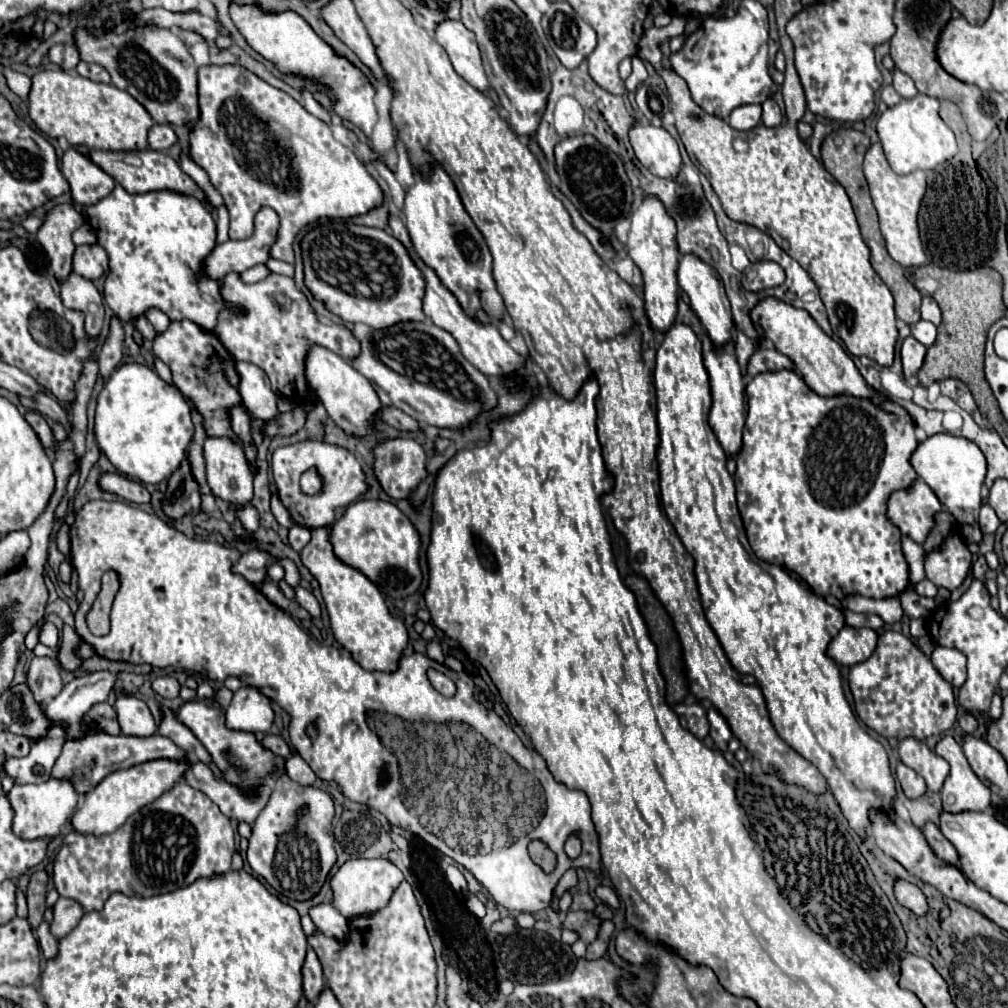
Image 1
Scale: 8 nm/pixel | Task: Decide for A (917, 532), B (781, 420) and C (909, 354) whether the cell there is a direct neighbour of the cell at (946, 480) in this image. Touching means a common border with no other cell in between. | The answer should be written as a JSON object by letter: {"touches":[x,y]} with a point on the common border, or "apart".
{"A":{"touches":[931,489]},"B":{"touches":[910,463]},"C":"apart"}

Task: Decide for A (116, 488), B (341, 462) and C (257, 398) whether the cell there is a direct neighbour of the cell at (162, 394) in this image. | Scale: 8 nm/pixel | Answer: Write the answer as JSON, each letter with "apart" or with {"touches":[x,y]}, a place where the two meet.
{"A":{"touches":[131,478]},"B":"apart","C":"apart"}

